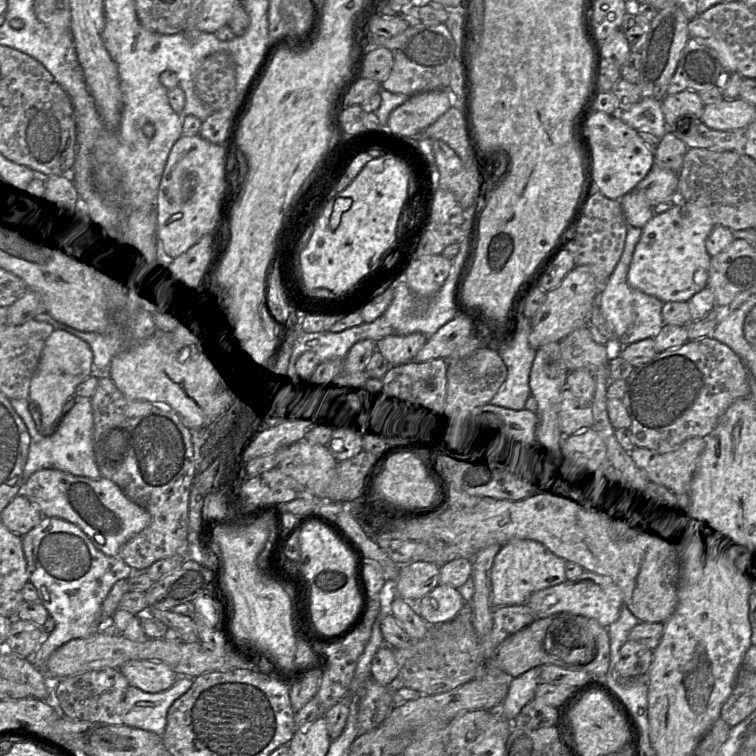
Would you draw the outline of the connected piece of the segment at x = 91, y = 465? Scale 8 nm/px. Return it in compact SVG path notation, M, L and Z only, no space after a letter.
M75 396L74 406L63 414L52 433L42 433L28 409L28 400L9 399L13 409L25 423L30 435L28 456L23 475L25 480L41 469L57 469L76 476L98 479L101 477L93 450L93 410L91 398Z

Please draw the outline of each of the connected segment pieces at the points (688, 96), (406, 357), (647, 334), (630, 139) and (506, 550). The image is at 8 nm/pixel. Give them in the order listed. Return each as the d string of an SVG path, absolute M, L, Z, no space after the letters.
M684 90L672 95L667 94L661 100L661 106L667 132L678 129L677 126L682 117L689 117L683 121L692 118L700 120L704 108L699 94L692 90Z
M420 332L408 335L390 335L376 342L376 350L392 366L411 362L427 342L427 337Z
M628 226L621 258L609 277L603 291L599 294L599 305L602 315L608 322L614 334L614 339L616 339L621 346L627 346L646 338L655 338L663 327L661 315L663 302L654 296L630 287L627 282L630 263L641 233L642 229Z
M595 110L586 123L586 134L593 152L595 187L611 200L620 200L633 191L654 164L654 154L638 136L637 130L625 124L617 115Z
M514 539L504 544L495 556L491 569L493 605L525 604L532 593L564 582L566 562L534 540Z

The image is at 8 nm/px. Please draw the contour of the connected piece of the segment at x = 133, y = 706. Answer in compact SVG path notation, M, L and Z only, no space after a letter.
M179 676L172 687L158 693L144 692L129 685L123 700L123 724L162 736L166 729L168 709L191 688L194 678Z

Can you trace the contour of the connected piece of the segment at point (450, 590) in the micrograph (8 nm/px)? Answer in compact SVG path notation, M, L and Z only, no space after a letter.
M439 584L417 602L417 614L429 624L438 624L454 618L463 606L456 588Z

